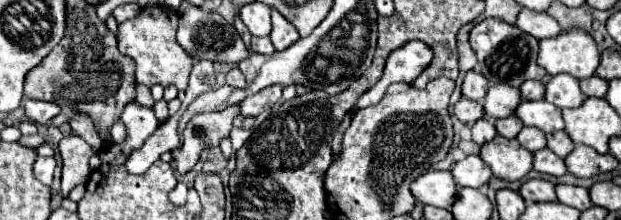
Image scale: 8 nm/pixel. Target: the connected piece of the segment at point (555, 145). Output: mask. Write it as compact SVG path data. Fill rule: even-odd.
M563 130L561 132L551 132L551 134L547 134L547 148L551 148L557 156L565 158L573 150L573 142Z

